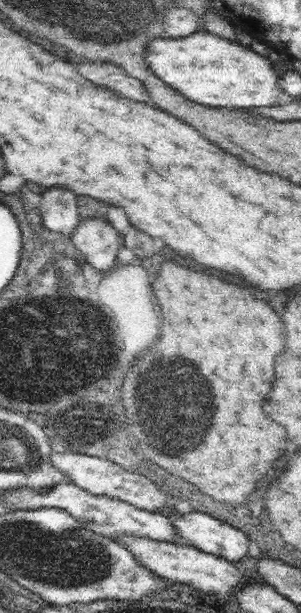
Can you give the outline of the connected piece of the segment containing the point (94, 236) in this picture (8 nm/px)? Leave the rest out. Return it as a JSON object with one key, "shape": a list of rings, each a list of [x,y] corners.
{"shape":[[[95,218],[80,223],[72,241],[94,269],[107,273],[118,267],[117,254],[122,247],[122,236],[107,219]]]}

